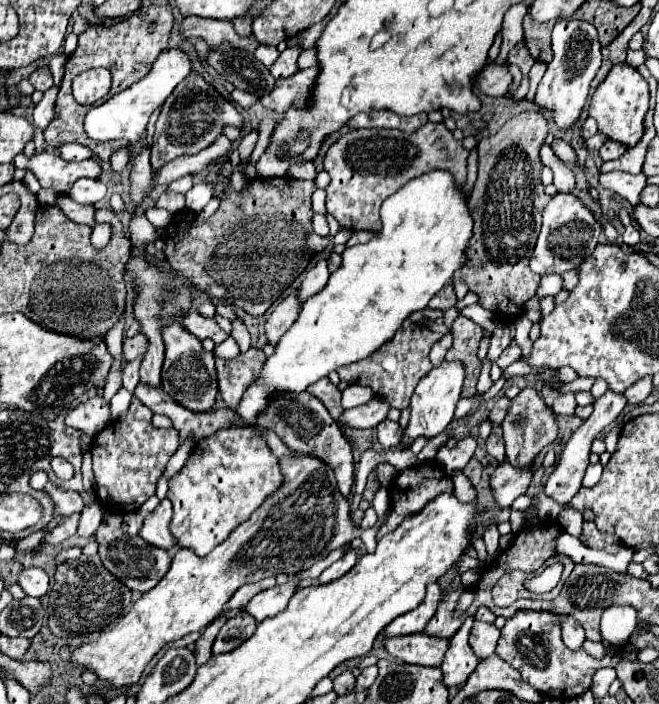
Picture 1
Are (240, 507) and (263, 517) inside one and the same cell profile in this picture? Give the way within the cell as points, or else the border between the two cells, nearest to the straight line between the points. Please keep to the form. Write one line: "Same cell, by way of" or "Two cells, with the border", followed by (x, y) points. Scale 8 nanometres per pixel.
Two cells, with the border (222, 542), (226, 540), (236, 526), (250, 518), (261, 507), (262, 502), (272, 492), (275, 492), (275, 489), (278, 489), (282, 483)

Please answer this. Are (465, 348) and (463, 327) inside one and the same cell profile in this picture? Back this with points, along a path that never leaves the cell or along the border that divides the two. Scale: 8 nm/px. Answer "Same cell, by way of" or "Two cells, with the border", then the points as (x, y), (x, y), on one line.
Same cell, by way of (458, 339)

